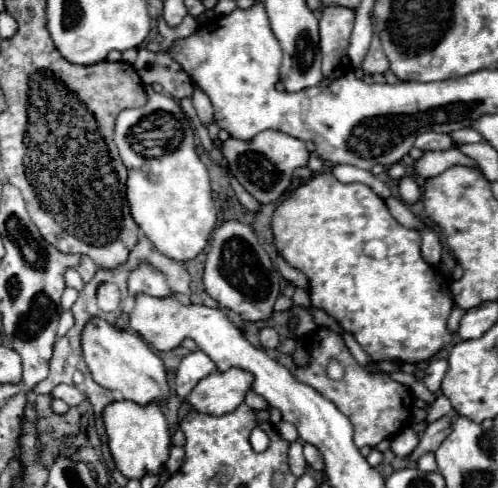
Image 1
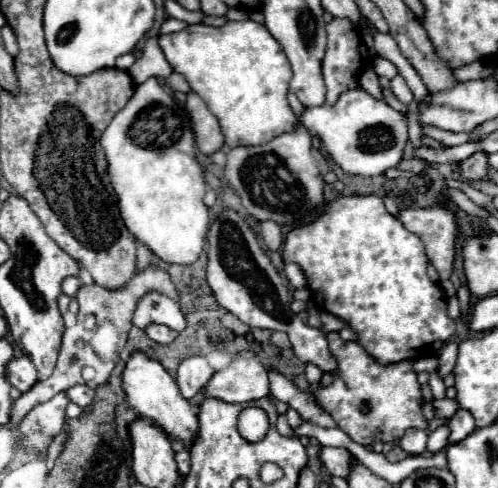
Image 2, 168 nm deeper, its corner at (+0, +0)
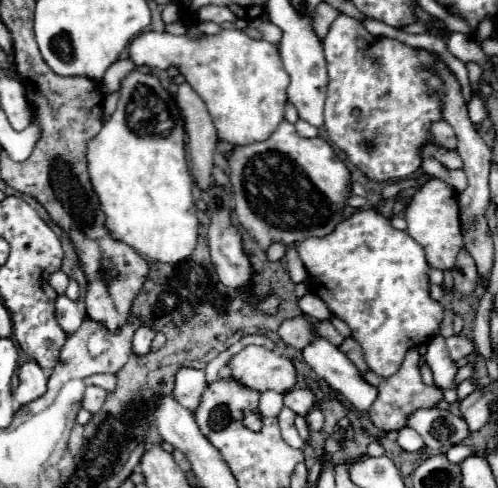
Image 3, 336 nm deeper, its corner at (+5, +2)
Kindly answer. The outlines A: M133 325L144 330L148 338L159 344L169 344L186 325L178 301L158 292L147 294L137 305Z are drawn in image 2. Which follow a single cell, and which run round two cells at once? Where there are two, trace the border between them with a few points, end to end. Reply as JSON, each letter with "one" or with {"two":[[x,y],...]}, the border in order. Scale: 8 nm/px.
{"A":{"two":[[144,330],[151,324],[161,324],[167,325],[177,333]]}}

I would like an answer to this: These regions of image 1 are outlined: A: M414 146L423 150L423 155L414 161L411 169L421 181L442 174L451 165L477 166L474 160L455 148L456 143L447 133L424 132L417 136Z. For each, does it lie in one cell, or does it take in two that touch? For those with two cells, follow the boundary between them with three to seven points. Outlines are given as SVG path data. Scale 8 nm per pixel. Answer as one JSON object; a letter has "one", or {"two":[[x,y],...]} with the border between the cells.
{"A":{"two":[[454,148],[438,149],[423,151]]}}

